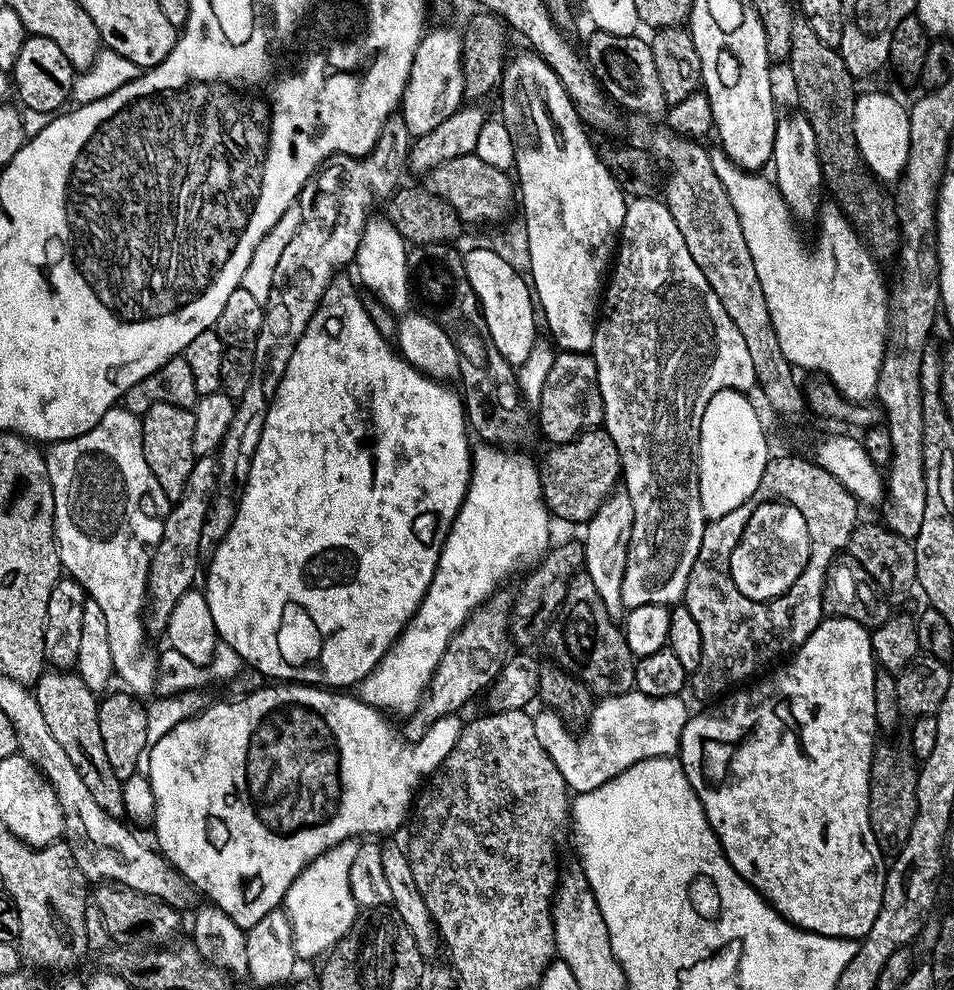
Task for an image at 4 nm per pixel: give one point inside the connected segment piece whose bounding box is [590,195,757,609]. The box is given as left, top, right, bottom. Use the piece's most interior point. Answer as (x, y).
(663, 346)

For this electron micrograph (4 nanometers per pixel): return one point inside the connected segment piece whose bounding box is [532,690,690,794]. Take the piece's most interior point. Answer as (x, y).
(622, 730)

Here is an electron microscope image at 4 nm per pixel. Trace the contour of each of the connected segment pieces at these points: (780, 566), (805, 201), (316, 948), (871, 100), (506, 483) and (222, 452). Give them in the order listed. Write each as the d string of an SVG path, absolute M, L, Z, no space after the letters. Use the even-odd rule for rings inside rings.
M754 498L746 518L752 518L752 522L745 532L737 535L735 544L738 550L735 550L734 562L730 562L738 586L742 592L756 598L774 596L782 590L788 590L788 584L796 578L802 568L802 561L806 559L805 553L800 553L800 538L805 533L806 523L802 519L802 510L787 500L770 498L762 498L761 504L756 506ZM746 546L756 546L756 550L746 550Z
M799 110L777 115L776 133L770 168L776 171L774 183L781 198L788 205L789 213L808 216L817 211L818 196L825 187L824 175L818 162L818 142L814 142L814 130L810 130L810 122Z
M353 838L326 850L300 871L284 895L282 907L292 923L292 941L297 961L312 960L315 956L323 957L331 952L356 921L358 905L350 890L350 866L354 866L360 845L361 841Z
M868 92L855 97L854 134L856 146L860 151L860 158L865 168L877 181L895 182L899 180L901 172L906 166L909 146L908 108L900 105L892 96L882 92Z
M480 446L477 447L472 454L472 477L468 483L468 489L464 495L464 501L462 506L458 510L458 514L454 518L452 528L448 532L448 537L444 543L444 549L440 551L440 557L438 558L438 566L434 570L434 578L430 582L430 586L426 590L423 602L418 606L418 610L413 614L411 620L408 621L407 626L404 627L400 637L398 637L392 644L387 654L378 662L378 666L374 666L374 670L364 680L360 681L358 685L359 699L363 700L365 704L370 705L372 708L379 708L381 712L385 714L393 714L392 712L405 712L405 714L411 714L420 707L420 701L424 699L428 691L428 683L432 681L432 675L437 666L442 662L442 654L446 654L446 646L450 642L450 638L459 630L463 624L471 618L472 613L485 603L497 591L496 588L516 567L519 566L523 560L531 561L533 558L539 558L548 551L550 547L550 541L552 532L548 529L548 520L550 521L550 513L548 507L544 504L544 496L542 494L542 486L540 485L540 469L537 463L533 462L526 456L523 456L523 451L520 450L501 450L496 446Z
M399 112L392 113L368 155L363 158L342 155L340 168L332 170L322 194L316 200L297 200L298 230L282 250L278 266L274 266L270 298L263 304L262 330L258 330L251 349L254 374L250 378L250 386L246 386L246 394L235 401L234 416L218 449L220 461L214 471L214 487L208 498L206 522L202 522L201 557L211 557L221 538L230 530L250 478L250 466L254 462L254 450L258 450L258 438L262 438L262 426L266 426L268 406L284 376L286 362L290 362L290 354L294 354L294 346L298 346L298 338L302 338L329 282L343 269L342 266L355 259L361 234L370 216L370 206L374 200L389 199L399 189L411 141L404 116Z

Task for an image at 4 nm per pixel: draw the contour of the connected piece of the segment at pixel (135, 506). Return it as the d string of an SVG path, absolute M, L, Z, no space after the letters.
M122 406L112 408L98 422L98 426L86 430L86 434L55 441L49 447L52 449L47 449L46 463L54 494L52 531L56 537L56 551L60 553L61 569L82 585L91 600L98 602L106 617L110 654L114 658L115 675L124 683L121 685L133 696L145 698L156 691L156 664L152 656L143 656L148 567L152 552L162 538L164 517L170 501L162 486L158 486L158 478L154 478L150 466L146 466L140 421L141 417L130 414Z

